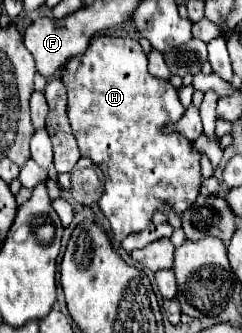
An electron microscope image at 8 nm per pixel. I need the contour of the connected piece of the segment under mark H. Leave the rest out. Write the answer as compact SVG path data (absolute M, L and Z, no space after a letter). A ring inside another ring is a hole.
M102 35L94 37L82 55L70 57L62 67L60 77L68 93L68 117L80 153L90 157L104 173L104 195L98 205L110 221L116 241L142 231L150 223L152 213L158 211L164 201L170 203L178 215L182 215L182 211L186 211L186 207L190 207L190 203L198 197L202 181L200 153L194 153L190 141L182 135L164 131L168 123L176 123L186 111L178 99L178 91L170 81L152 77L146 65L146 53L136 39Z

